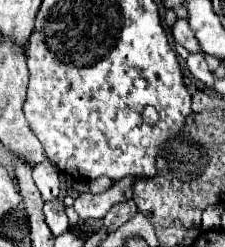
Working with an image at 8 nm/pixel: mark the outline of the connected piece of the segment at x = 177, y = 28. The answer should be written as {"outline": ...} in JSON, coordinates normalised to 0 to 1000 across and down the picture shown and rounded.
{"outline":[[[782,77],[773,109],[764,109],[764,142],[773,142],[782,174],[827,190],[827,206],[889,206],[880,166],[871,166],[871,150],[862,150],[862,134],[853,134],[827,77]]]}

